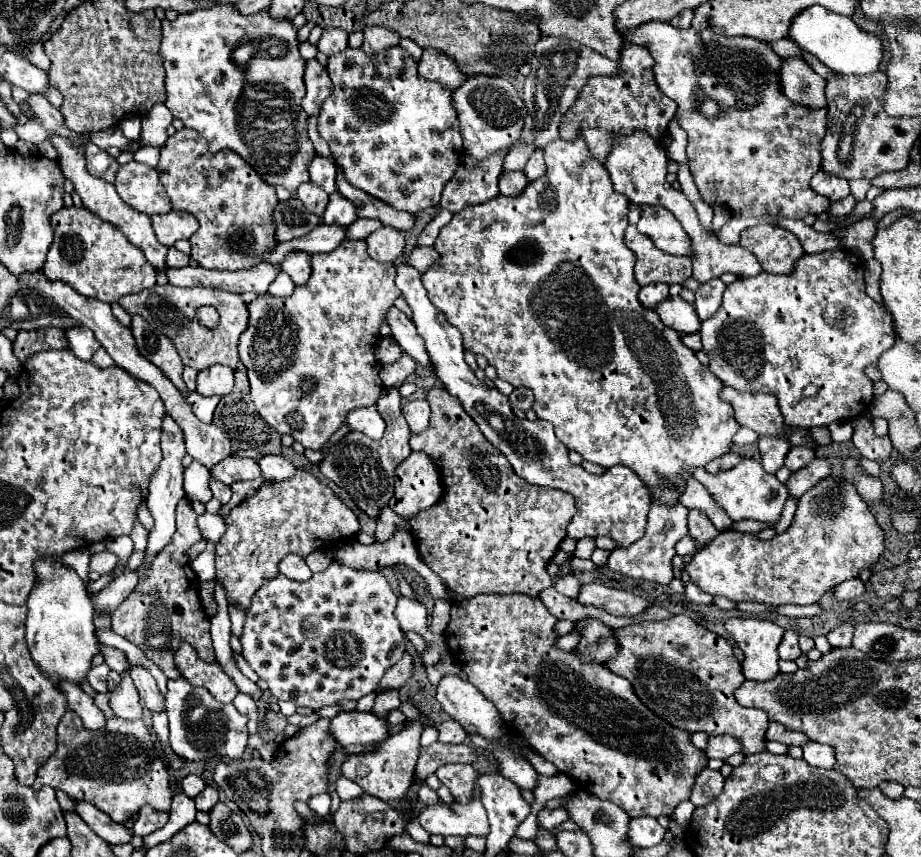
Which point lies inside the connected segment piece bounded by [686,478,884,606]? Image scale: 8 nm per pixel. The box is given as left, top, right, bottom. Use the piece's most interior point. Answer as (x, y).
(833, 536)

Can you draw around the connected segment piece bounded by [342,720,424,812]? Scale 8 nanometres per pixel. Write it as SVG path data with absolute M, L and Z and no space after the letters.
M422 720L410 722L398 736L388 738L384 744L380 744L372 752L362 752L362 754L350 754L344 764L342 764L342 774L350 780L354 780L362 790L370 796L378 796L398 808L400 812L408 812L410 804L402 804L400 798L404 798L404 792L410 788L414 770L416 770L416 758L420 750L420 734L424 730Z

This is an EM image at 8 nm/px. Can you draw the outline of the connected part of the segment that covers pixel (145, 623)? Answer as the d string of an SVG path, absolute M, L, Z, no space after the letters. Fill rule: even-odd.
M182 498L178 502L176 532L170 544L164 546L148 566L138 568L140 582L136 584L134 592L124 600L124 604L120 604L112 614L112 630L136 644L146 654L146 658L160 666L162 672L172 680L180 676L174 668L172 652L176 650L176 644L180 644L182 640L190 642L200 658L216 660L210 638L208 614L202 612L204 606L200 604L198 588L192 588L198 578L188 564L188 550L202 538L196 526L196 518L198 514L194 512L192 502L188 498Z

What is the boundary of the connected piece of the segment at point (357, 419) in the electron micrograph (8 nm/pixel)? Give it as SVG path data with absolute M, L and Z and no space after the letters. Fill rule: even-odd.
M368 406L368 408L358 408L348 412L344 424L348 426L348 430L352 432L362 432L366 436L370 436L372 440L380 440L384 434L384 420L382 416L376 412L376 406Z

